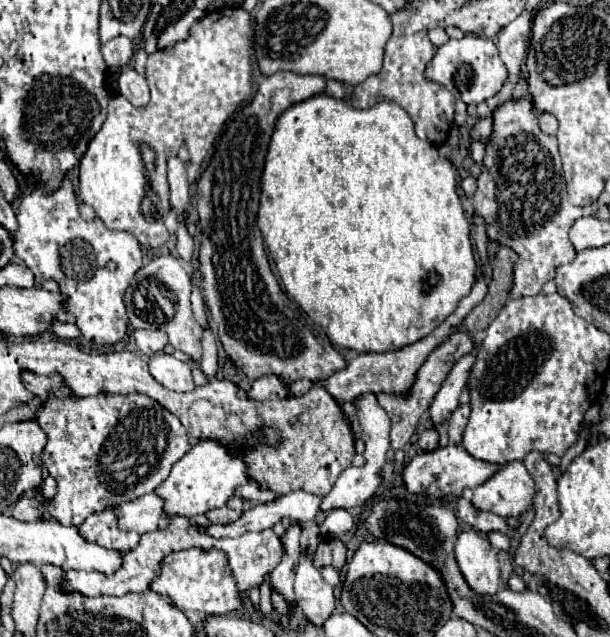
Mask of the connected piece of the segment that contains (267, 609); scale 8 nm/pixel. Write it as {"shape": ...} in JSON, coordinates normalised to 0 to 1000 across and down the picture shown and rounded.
{"shape":[[[433,914],[433,920],[426,923],[426,961],[436,964],[436,967],[446,961],[446,948],[443,948],[443,914]]]}

